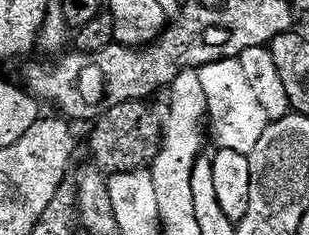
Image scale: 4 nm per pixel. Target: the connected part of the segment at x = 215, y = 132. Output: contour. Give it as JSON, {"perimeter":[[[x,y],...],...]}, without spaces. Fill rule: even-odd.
{"perimeter":[[[225,59],[219,65],[205,65],[198,70],[201,87],[205,91],[207,116],[209,118],[209,137],[216,141],[216,146],[225,151],[237,151],[250,155],[253,147],[265,135],[268,127],[267,116],[256,98],[245,76],[245,70],[237,59]]]}

